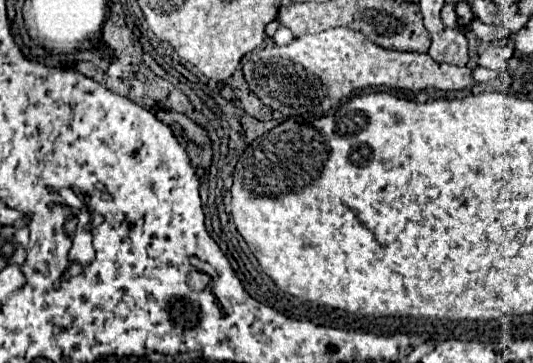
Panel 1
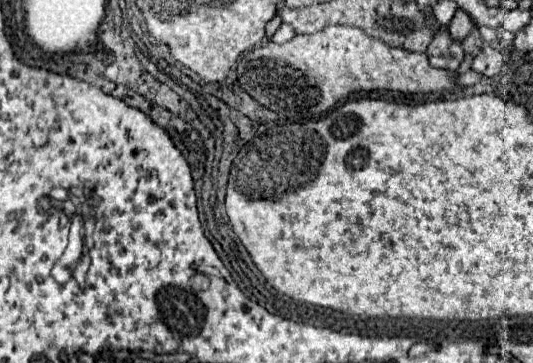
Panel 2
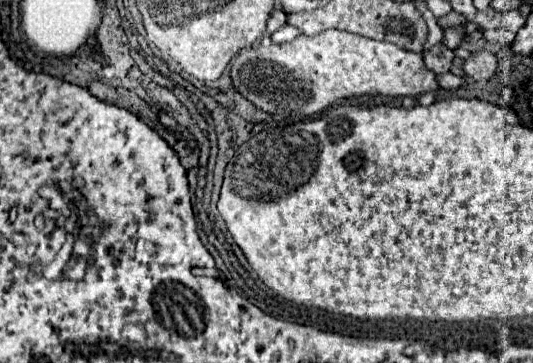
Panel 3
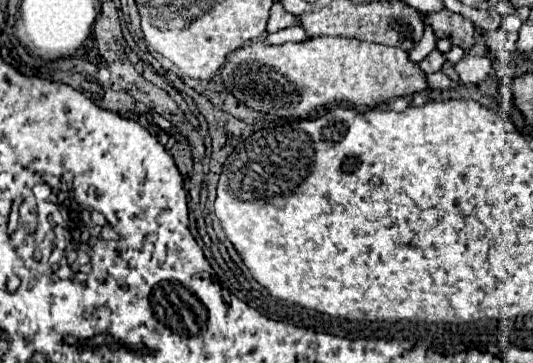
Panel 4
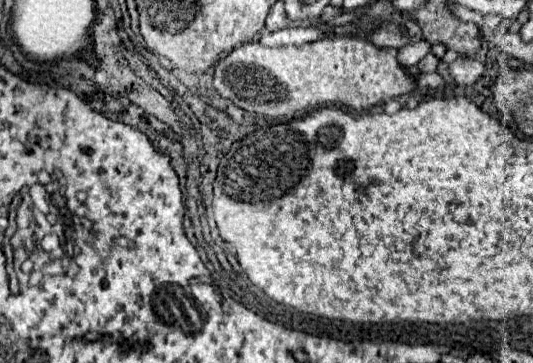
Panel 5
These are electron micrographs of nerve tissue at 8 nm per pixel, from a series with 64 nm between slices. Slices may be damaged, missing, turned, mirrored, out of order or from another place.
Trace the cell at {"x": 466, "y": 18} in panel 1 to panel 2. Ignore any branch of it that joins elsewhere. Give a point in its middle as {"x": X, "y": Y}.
{"x": 462, "y": 26}

